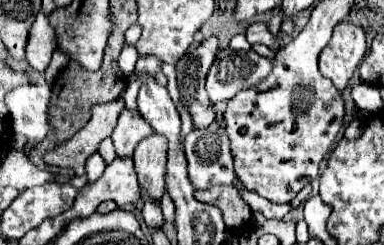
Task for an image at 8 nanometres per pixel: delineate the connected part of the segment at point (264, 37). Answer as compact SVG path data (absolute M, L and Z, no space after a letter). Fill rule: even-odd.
M251 23L249 29L247 29L247 41L249 41L251 45L261 43L261 45L273 47L273 51L279 49L279 43L277 43L277 39L269 33L267 23Z

